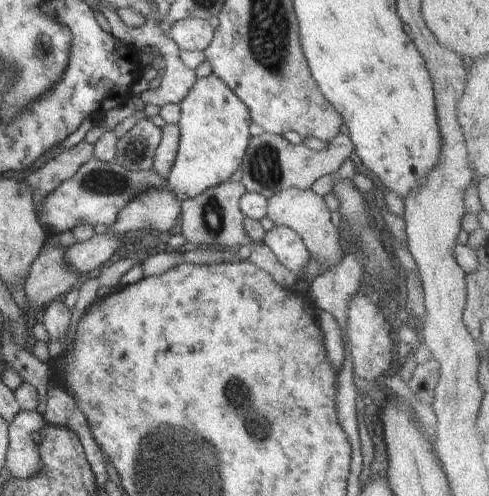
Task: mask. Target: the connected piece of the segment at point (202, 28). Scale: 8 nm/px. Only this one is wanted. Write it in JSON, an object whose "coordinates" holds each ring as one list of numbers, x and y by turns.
{"coordinates":[[186,17,175,21,169,35,179,50,202,51,212,42,214,30,208,19]]}

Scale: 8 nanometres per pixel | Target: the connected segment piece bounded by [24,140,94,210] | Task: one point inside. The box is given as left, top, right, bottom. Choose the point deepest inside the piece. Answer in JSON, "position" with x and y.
{"position":[62,167]}

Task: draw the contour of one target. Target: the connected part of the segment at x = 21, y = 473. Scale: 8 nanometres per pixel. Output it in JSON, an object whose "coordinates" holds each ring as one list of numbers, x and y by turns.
{"coordinates":[[18,412,8,426,9,445,5,456,5,467,14,479,30,478,40,474,42,460,38,454,38,445,32,440,32,434,46,426,43,414,36,412]]}

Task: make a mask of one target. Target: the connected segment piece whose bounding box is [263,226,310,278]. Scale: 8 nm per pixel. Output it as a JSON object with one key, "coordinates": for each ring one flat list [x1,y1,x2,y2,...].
{"coordinates":[[275,226,266,233,263,244,274,252,280,264,288,268,296,278,306,270,310,262,306,245,292,228]]}

